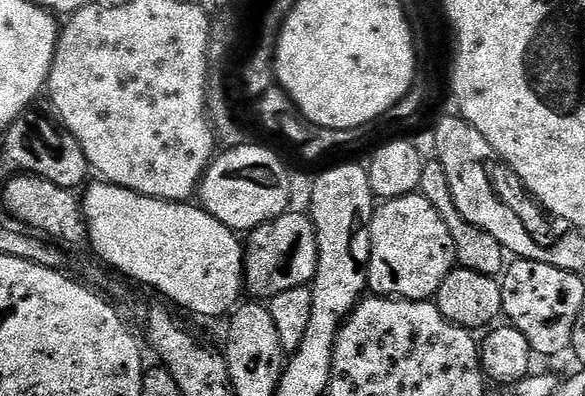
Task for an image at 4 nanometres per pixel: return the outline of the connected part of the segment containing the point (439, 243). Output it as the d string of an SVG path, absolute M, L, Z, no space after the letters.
M420 193L385 200L370 222L368 287L387 299L425 299L437 296L444 277L454 270L454 242L444 217Z

